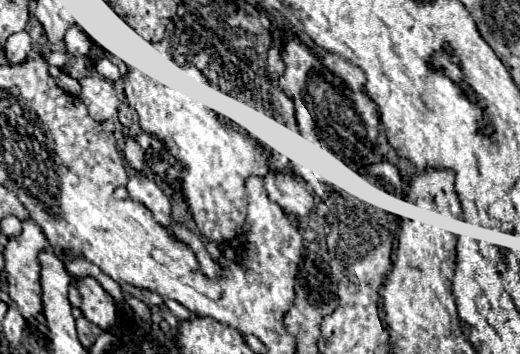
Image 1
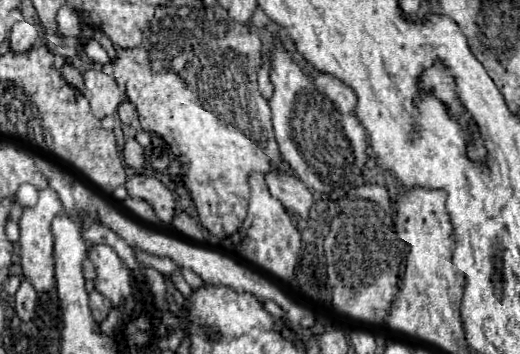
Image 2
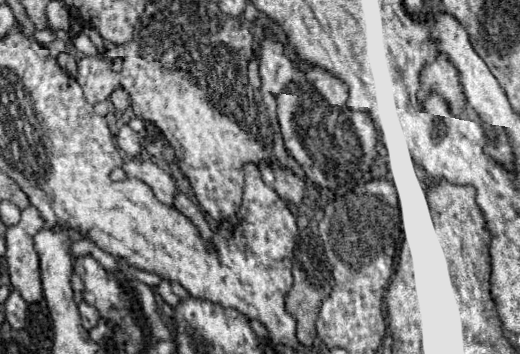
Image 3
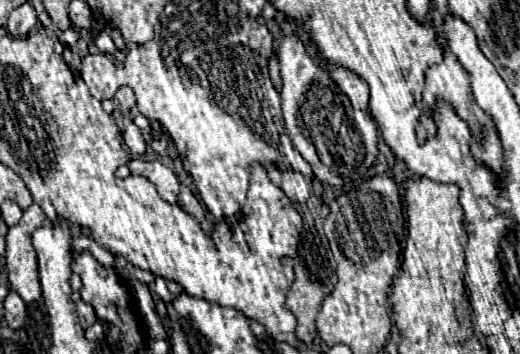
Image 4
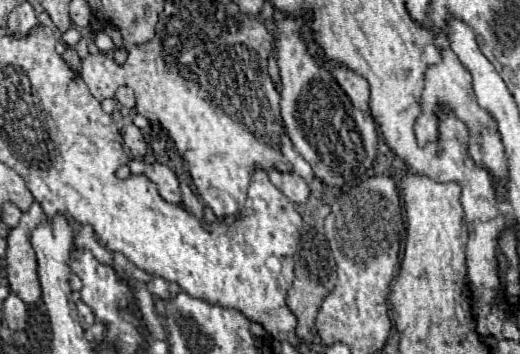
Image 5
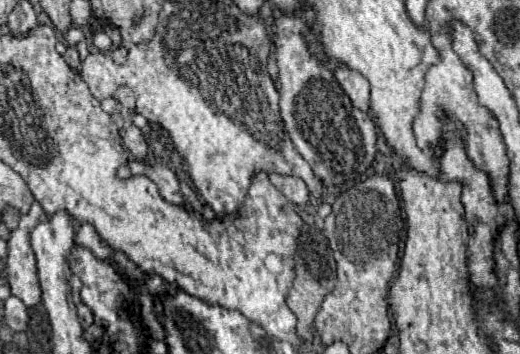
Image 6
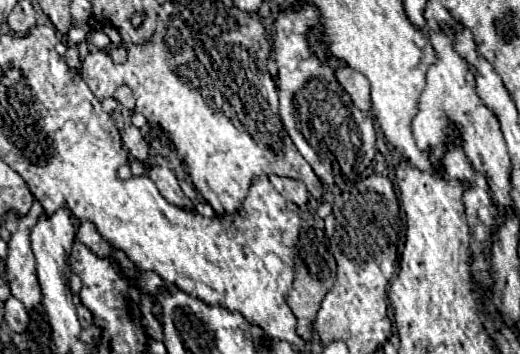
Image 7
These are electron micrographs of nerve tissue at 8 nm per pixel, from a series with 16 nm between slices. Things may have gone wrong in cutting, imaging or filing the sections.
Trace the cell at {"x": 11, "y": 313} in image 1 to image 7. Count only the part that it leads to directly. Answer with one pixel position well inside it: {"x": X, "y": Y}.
{"x": 17, "y": 316}

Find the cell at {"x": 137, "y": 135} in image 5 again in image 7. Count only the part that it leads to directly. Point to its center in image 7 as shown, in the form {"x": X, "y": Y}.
{"x": 133, "y": 139}

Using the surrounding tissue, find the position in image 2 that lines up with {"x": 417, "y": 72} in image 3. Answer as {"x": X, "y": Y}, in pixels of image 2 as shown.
{"x": 412, "y": 77}

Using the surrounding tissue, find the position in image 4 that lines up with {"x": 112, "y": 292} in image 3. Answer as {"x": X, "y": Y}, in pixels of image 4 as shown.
{"x": 110, "y": 290}

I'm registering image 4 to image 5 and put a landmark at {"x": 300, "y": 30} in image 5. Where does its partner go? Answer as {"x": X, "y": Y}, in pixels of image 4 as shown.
{"x": 300, "y": 30}

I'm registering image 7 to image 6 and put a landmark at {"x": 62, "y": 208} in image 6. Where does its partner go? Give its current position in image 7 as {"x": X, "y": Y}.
{"x": 62, "y": 208}

